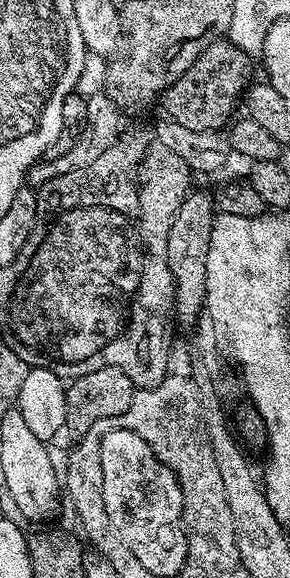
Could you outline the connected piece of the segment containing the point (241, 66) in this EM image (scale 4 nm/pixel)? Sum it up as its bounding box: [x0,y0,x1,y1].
[162,38,253,131]

